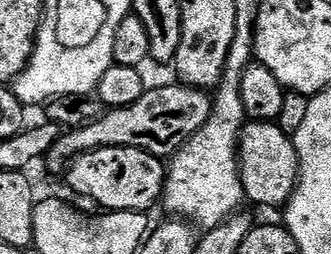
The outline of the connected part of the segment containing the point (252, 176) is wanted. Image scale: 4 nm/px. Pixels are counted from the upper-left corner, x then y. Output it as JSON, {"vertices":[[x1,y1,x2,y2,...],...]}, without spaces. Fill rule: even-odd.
{"vertices":[[249,120,240,132,238,150,240,182,245,198,256,205,287,206,296,189,296,178,300,176,300,164,296,154,295,140,280,130,279,124,270,121]]}

